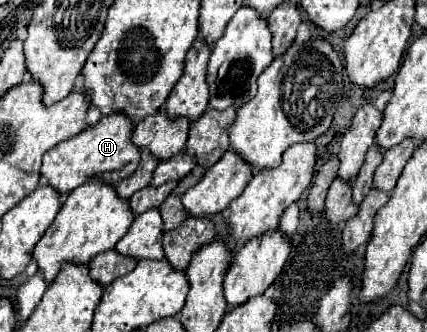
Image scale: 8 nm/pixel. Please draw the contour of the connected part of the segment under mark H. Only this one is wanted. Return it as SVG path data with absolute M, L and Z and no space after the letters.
M103 116L97 124L87 126L77 136L57 144L43 156L41 176L47 184L57 188L57 192L65 194L77 188L79 184L85 184L91 178L99 178L103 174L111 174L117 170L117 182L131 176L141 160L141 150L133 148L129 144L129 136L133 136L133 124L125 120L125 116Z

